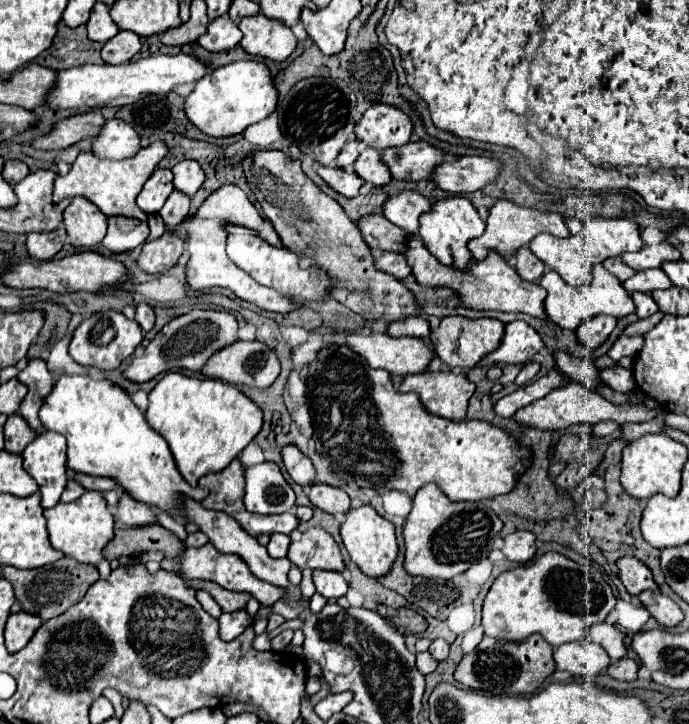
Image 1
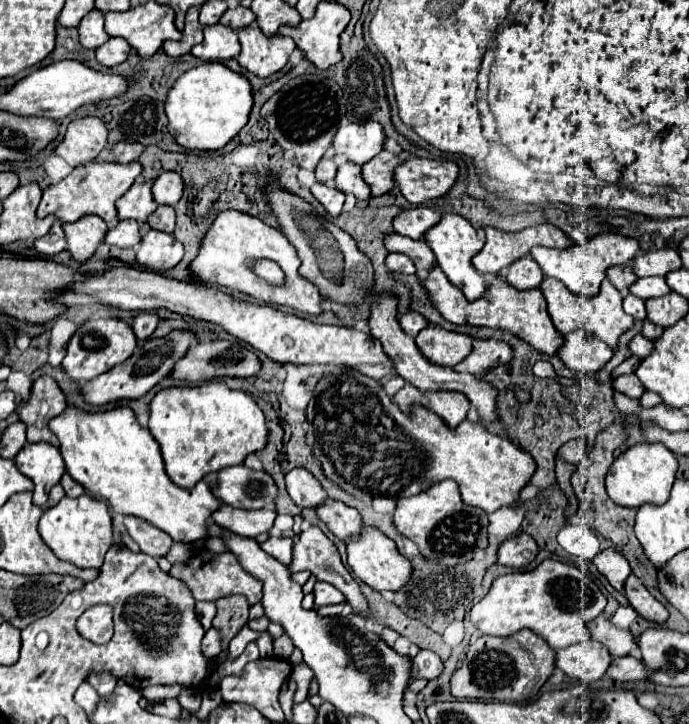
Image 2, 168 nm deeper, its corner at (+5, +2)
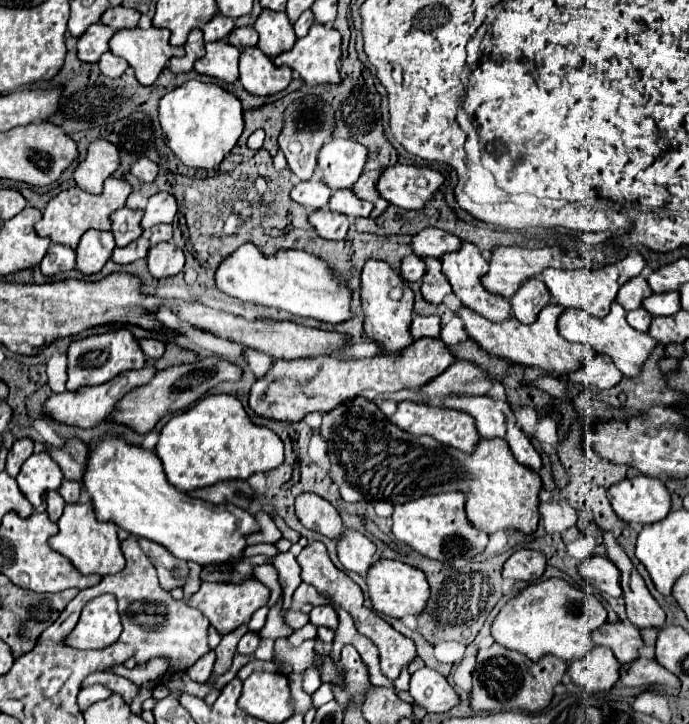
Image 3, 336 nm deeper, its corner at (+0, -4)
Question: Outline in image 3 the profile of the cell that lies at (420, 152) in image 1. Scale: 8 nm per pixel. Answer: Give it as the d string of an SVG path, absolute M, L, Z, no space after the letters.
M380 170L362 172L362 176L358 178L358 182L356 182L354 188L352 188L352 192L354 192L360 200L368 200L368 202L374 204L374 210L372 210L370 218L378 218L378 216L386 210L386 206L388 206L388 202L382 200L382 198L378 196L378 192L376 192L376 180L378 180L378 176L380 176Z

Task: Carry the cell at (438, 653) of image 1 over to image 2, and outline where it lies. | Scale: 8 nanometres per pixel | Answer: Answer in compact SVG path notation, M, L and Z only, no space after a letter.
M419 650L419 654L413 658L413 664L415 664L417 678L433 680L443 672L443 660L431 650Z

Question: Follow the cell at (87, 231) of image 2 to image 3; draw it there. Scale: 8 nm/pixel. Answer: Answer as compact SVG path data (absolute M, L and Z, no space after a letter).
M90 230L82 236L78 250L76 250L76 268L88 276L96 274L104 268L108 258L112 256L114 250L114 236L110 232L98 232Z

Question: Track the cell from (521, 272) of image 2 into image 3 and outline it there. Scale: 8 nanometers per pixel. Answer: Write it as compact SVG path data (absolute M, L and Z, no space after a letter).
M530 278L518 288L516 296L510 300L512 316L522 324L532 324L538 318L538 312L550 304L550 292L540 278Z

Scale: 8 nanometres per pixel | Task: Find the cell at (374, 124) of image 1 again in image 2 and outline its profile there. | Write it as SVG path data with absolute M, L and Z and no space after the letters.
M367 120L361 124L359 122L343 124L333 138L335 152L355 164L369 162L375 154L383 150L383 144L385 144L385 130L375 120Z

